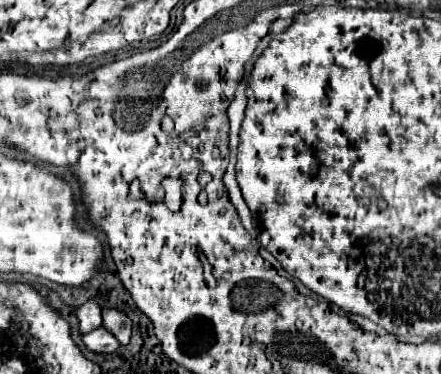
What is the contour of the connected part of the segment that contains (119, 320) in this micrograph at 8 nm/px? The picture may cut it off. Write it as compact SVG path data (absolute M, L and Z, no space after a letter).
M105 308L103 310L103 326L109 332L113 332L121 344L129 342L131 330L133 330L133 322L125 312L121 312L117 308Z

